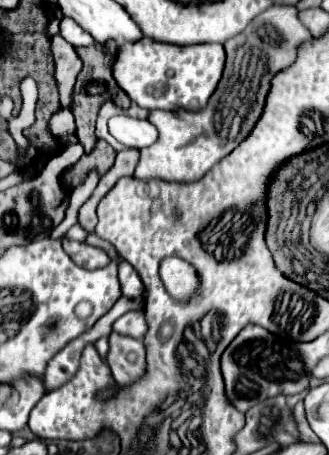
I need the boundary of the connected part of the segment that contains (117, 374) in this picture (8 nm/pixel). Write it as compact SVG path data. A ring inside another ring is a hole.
M112 333L108 337L110 349L108 349L108 365L112 369L112 377L116 383L130 385L134 383L140 375L146 371L146 353L144 353L144 343L138 339L128 339L120 337L118 333Z

